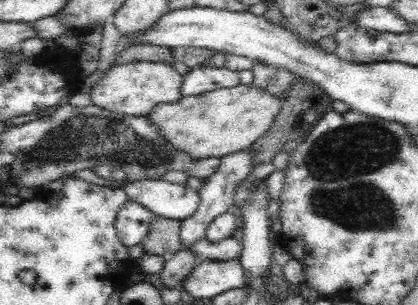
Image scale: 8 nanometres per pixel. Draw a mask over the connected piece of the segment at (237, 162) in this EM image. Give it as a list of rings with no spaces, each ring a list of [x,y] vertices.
[[[249,148],[243,151],[220,157],[221,163],[216,172],[211,174],[202,183],[201,188],[198,190],[200,199],[199,207],[187,219],[181,220],[180,227],[180,240],[183,242],[184,247],[193,245],[197,239],[206,237],[206,229],[213,219],[217,219],[219,215],[227,213],[235,203],[235,191],[239,187],[239,183],[243,183],[247,179],[247,175],[253,171],[253,154]]]

